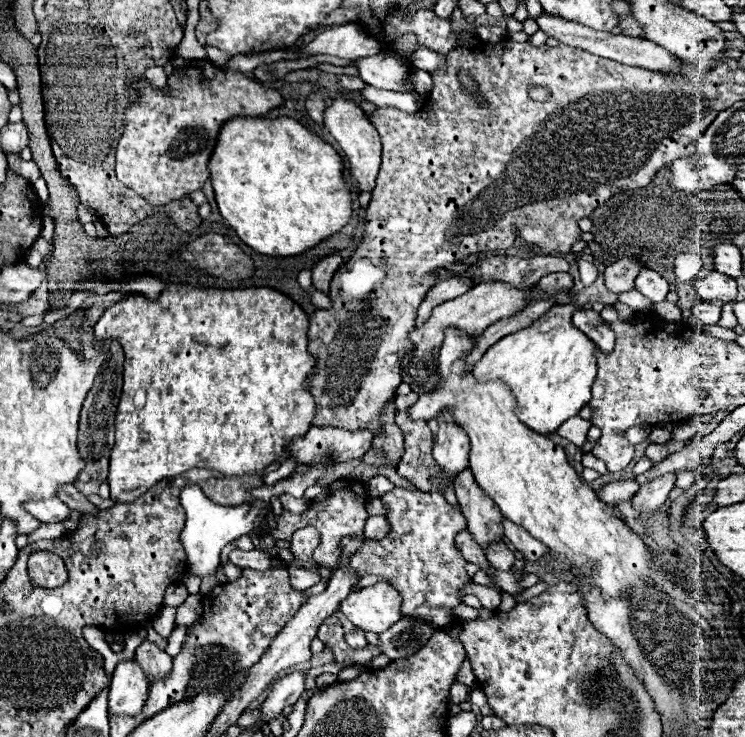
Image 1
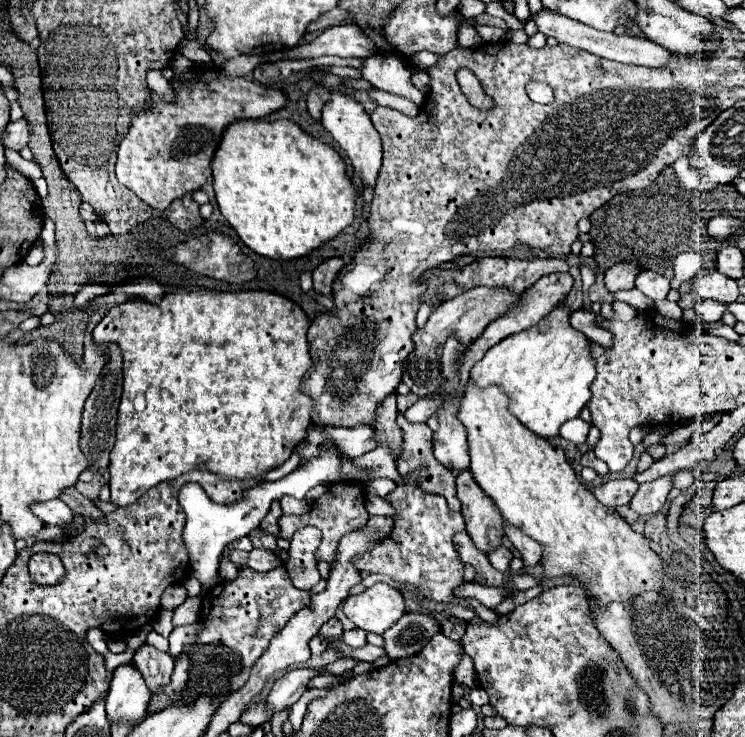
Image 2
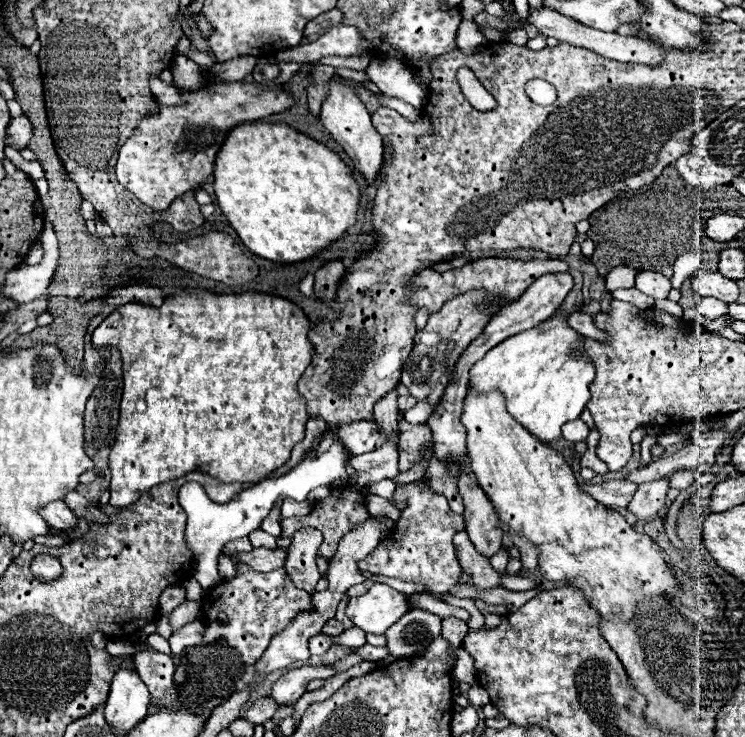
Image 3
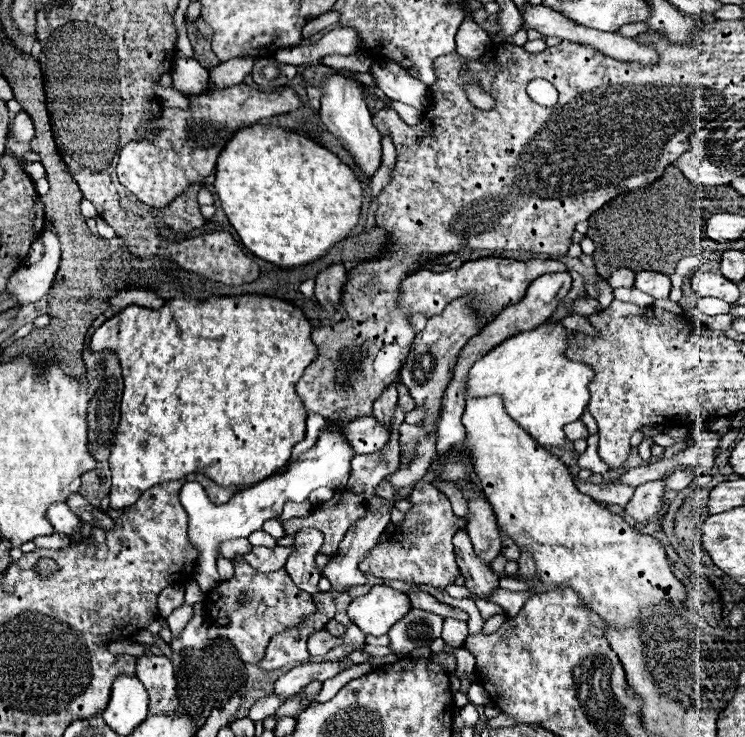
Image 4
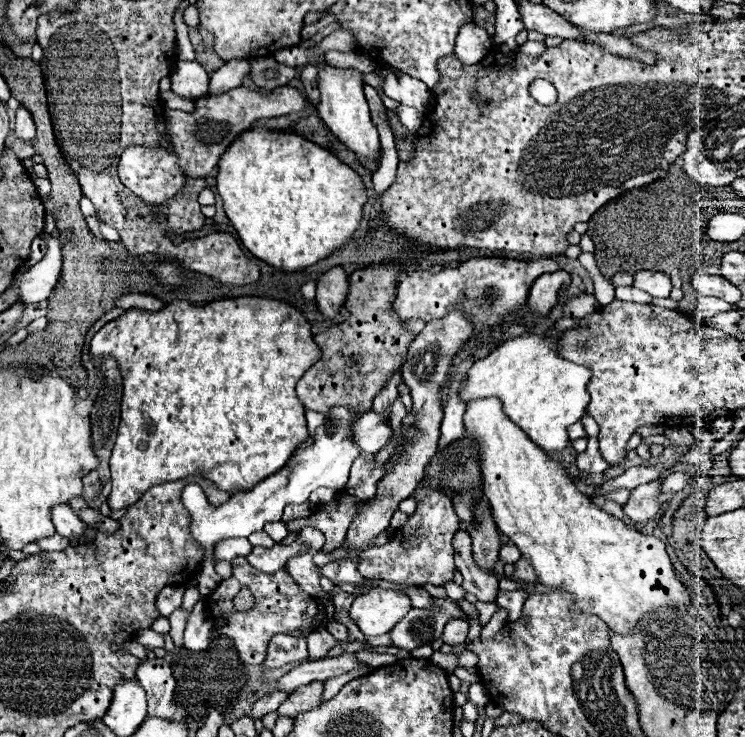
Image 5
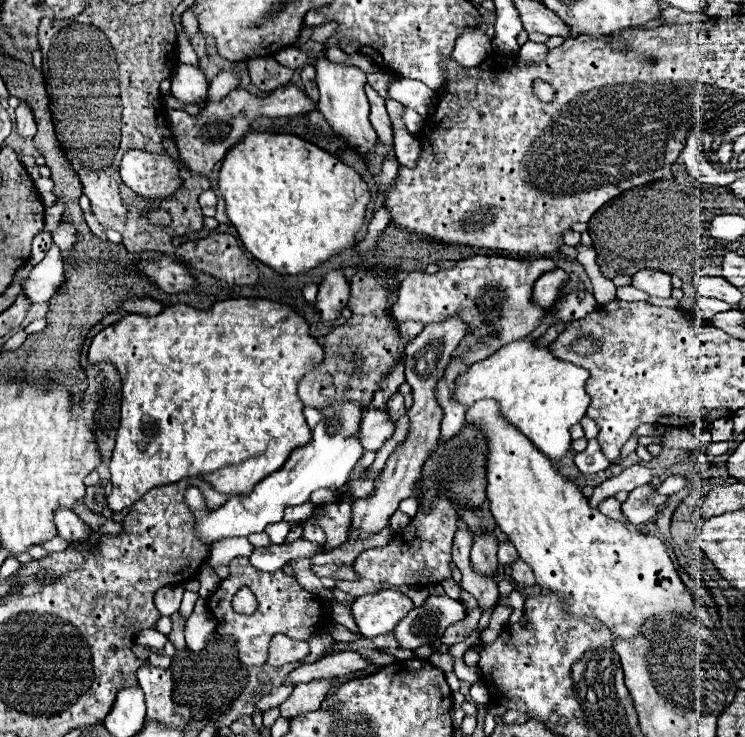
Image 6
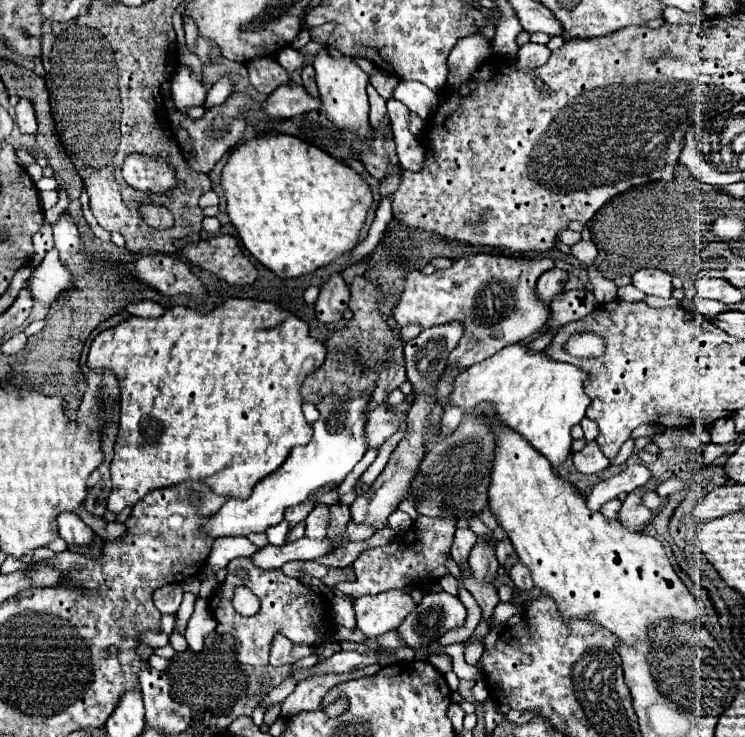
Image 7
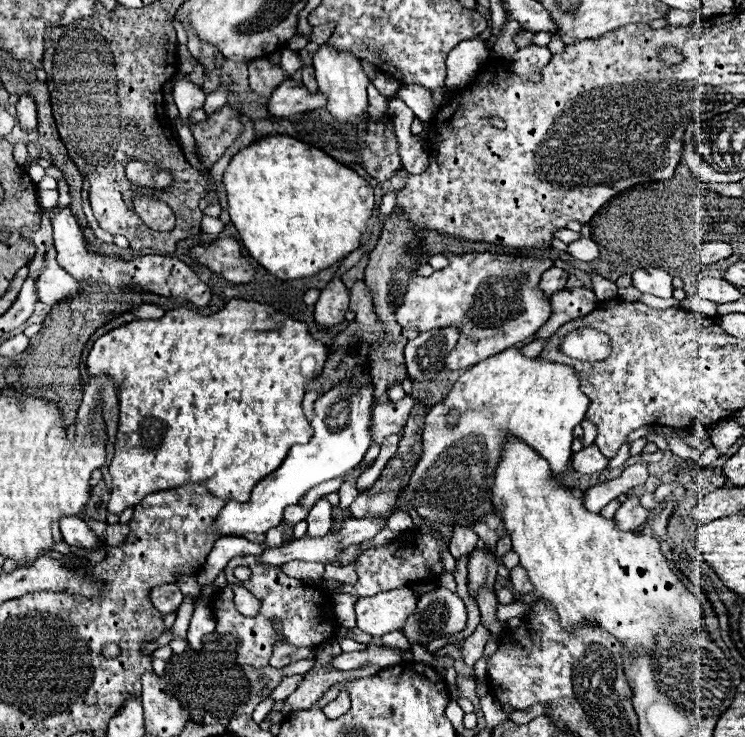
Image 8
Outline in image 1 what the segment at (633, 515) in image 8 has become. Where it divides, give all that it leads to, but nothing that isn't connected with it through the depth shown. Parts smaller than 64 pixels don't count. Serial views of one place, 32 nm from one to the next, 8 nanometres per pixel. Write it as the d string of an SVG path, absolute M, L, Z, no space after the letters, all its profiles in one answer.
M664 474L654 478L652 482L642 484L634 496L634 506L640 512L658 510L668 500L668 494L674 488L674 482L676 482L676 474Z

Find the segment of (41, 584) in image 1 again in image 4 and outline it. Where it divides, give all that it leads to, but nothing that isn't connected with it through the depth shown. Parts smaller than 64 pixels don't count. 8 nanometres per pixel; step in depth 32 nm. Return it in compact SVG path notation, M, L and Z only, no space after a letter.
M40 558L36 562L36 574L38 576L52 576L52 574L56 574L56 570L58 570L58 564L52 558Z

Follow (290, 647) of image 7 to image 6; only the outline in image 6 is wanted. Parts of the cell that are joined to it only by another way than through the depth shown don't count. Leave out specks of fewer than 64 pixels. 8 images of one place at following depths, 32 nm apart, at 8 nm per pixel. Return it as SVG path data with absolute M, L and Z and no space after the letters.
M274 636L270 642L270 652L268 652L268 666L280 668L290 662L300 662L310 654L308 644L302 640L294 640L290 636Z

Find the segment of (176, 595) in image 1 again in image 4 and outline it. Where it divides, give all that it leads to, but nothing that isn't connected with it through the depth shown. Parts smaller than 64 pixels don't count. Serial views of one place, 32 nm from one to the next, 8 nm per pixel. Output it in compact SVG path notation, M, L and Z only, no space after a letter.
M168 586L160 592L160 598L158 598L158 610L160 610L160 616L170 616L172 610L176 610L178 606L184 604L184 588L180 586Z

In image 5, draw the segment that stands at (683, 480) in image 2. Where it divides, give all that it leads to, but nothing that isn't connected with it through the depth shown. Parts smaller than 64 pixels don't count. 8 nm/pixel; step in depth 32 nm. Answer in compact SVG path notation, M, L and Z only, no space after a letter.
M674 472L670 476L664 478L662 482L662 492L680 492L690 484L690 476L686 476L684 472Z

